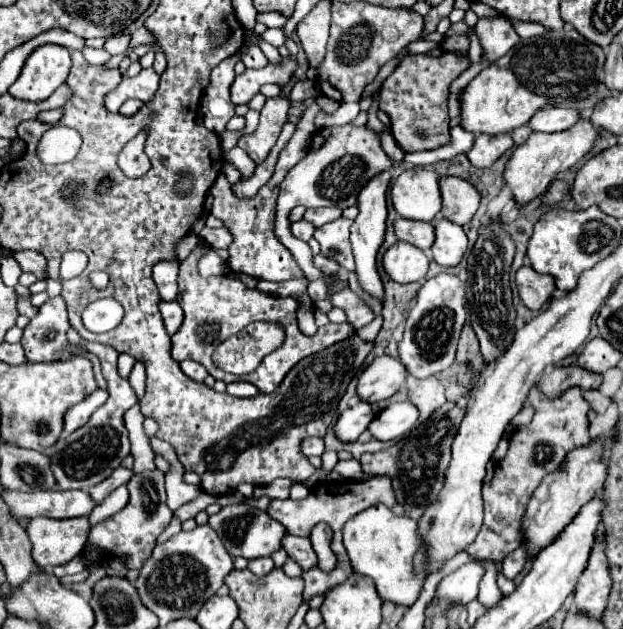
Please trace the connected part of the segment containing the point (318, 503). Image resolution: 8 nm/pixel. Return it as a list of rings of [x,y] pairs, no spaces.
[[[373,476],[369,480],[363,480],[363,482],[351,482],[351,480],[323,480],[319,484],[315,484],[309,492],[309,496],[305,500],[273,500],[271,506],[269,506],[269,514],[281,522],[289,534],[295,534],[295,536],[303,536],[307,538],[313,530],[313,526],[317,526],[319,522],[325,522],[331,530],[333,530],[333,542],[331,542],[331,548],[333,552],[339,556],[339,562],[343,564],[349,564],[347,560],[347,552],[345,552],[345,546],[343,546],[343,538],[341,538],[341,526],[345,524],[345,520],[349,520],[351,516],[359,514],[361,510],[367,510],[371,508],[373,504],[387,504],[391,510],[397,510],[397,514],[405,514],[403,506],[397,502],[395,498],[395,490],[391,486],[391,478],[389,476]]]

